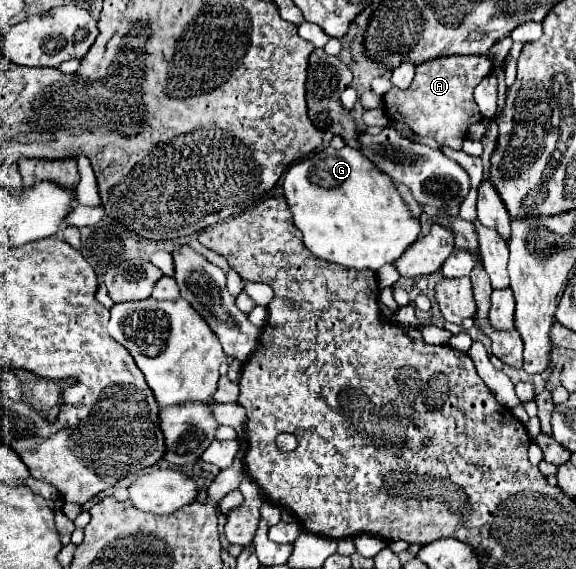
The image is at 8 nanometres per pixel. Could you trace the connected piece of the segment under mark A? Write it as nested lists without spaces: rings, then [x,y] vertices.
[[[454,55],[454,57],[446,57],[446,59],[434,59],[428,63],[422,63],[416,67],[416,75],[412,81],[412,87],[406,91],[400,91],[396,87],[392,87],[386,95],[384,95],[384,105],[386,105],[386,115],[394,121],[404,121],[410,125],[410,129],[414,129],[418,135],[422,137],[432,137],[436,139],[440,145],[448,145],[450,149],[460,149],[462,141],[466,139],[466,129],[470,123],[474,123],[480,115],[478,115],[478,105],[474,103],[474,87],[492,73],[494,63],[492,59],[484,57],[484,55]]]

